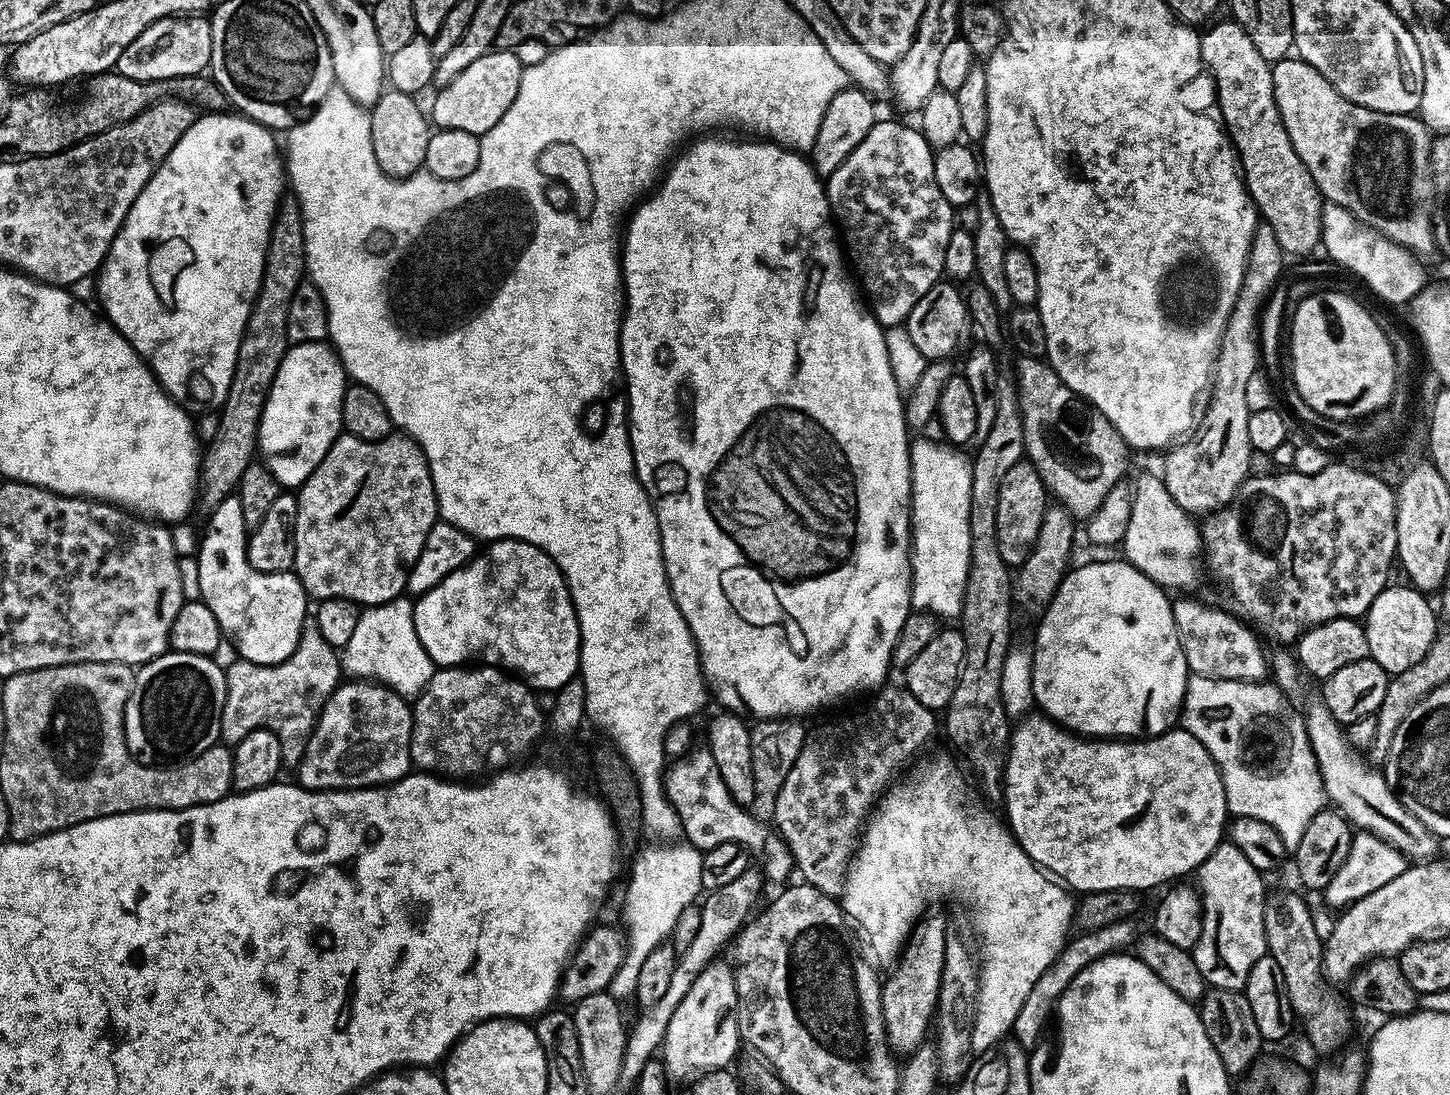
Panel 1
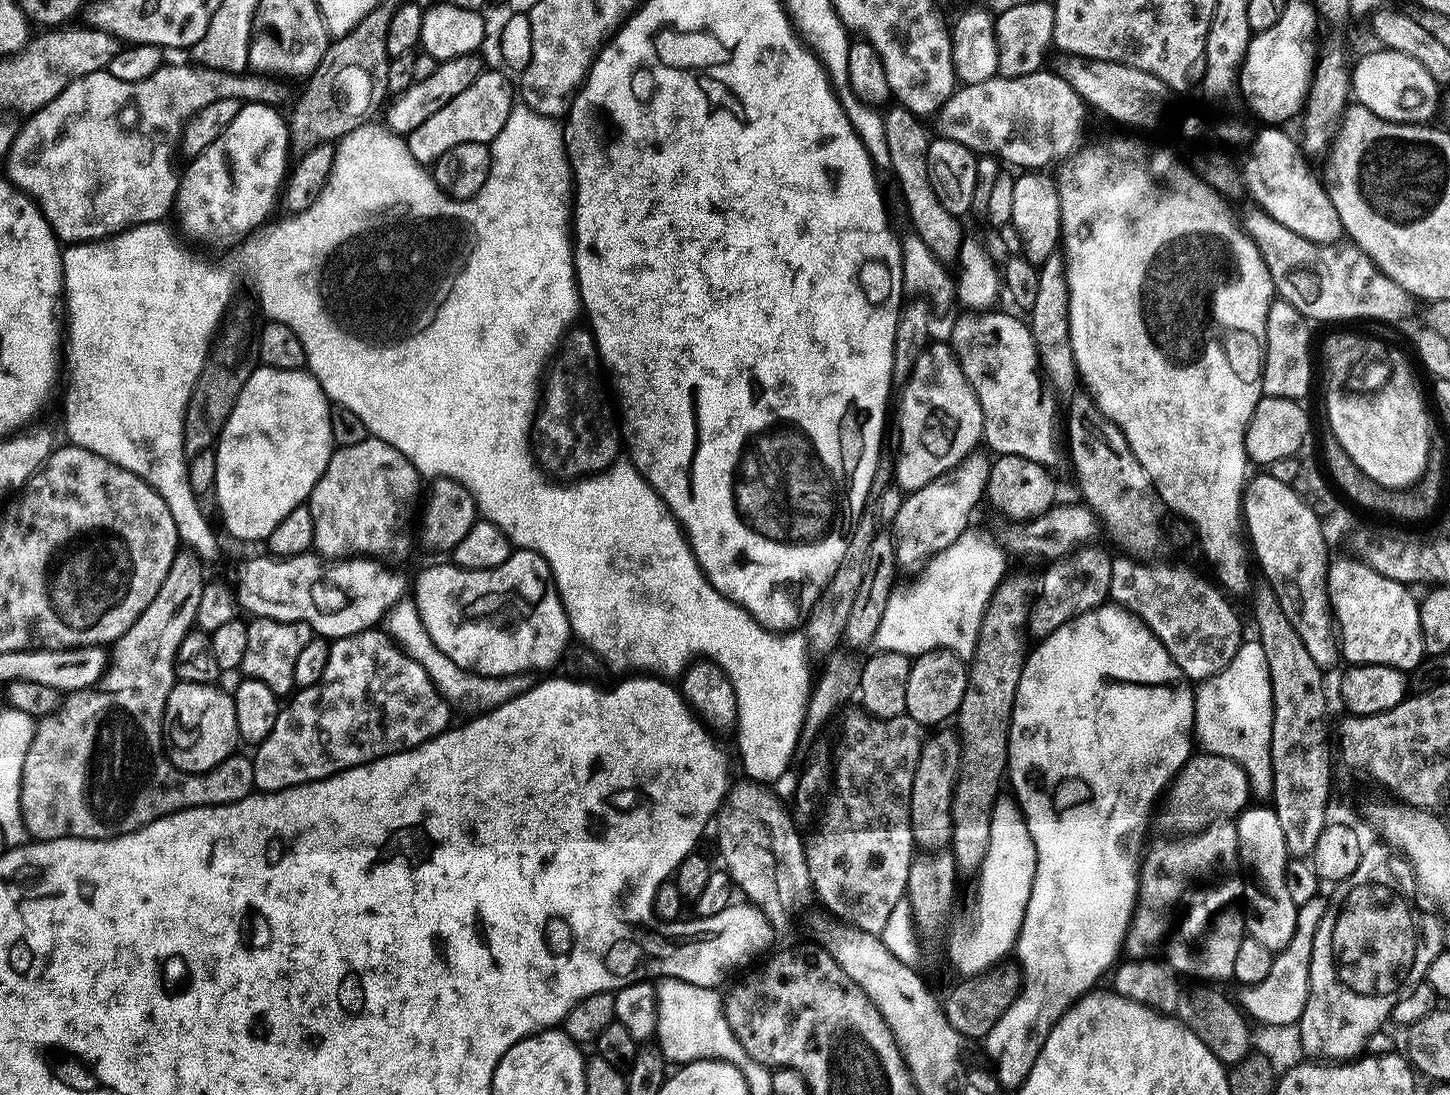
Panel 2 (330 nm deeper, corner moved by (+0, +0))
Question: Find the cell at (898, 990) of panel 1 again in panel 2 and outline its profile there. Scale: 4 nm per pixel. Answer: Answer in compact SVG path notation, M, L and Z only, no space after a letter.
M936 730L920 747L918 766L914 770L914 786L910 794L912 842L917 849L933 854L952 843L952 790L959 767L959 741L951 731Z

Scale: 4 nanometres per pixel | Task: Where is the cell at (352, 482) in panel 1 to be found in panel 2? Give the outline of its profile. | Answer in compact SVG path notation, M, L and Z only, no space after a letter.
M369 438L356 446L336 448L306 501L314 522L312 548L328 562L345 558L375 558L400 566L396 564L402 563L412 552L412 515L416 512L420 483L422 477L412 462L385 440Z

